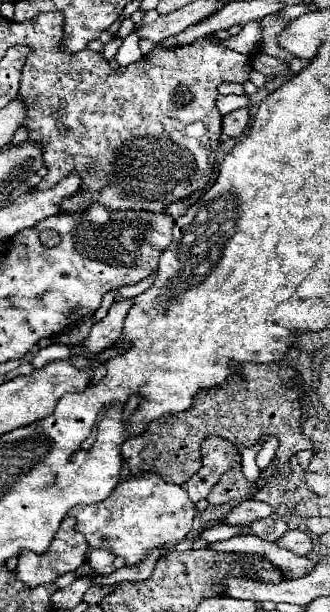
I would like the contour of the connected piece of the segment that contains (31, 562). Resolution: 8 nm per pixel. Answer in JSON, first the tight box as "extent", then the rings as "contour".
{"extent":[17,518,87,586],"contour":[[[65,518],[61,522],[61,530],[55,534],[49,550],[45,554],[35,554],[31,550],[23,550],[19,554],[19,564],[17,564],[17,578],[27,584],[27,586],[39,586],[39,584],[47,584],[47,582],[55,582],[61,574],[69,572],[69,570],[77,570],[85,560],[87,560],[87,542],[85,538],[75,530],[75,518]]]}

